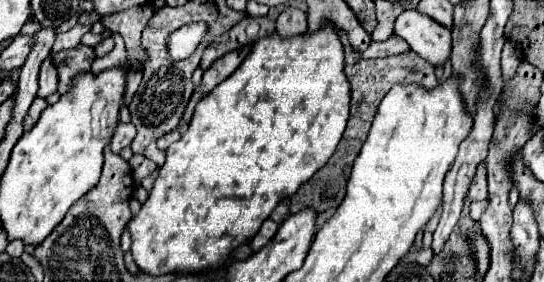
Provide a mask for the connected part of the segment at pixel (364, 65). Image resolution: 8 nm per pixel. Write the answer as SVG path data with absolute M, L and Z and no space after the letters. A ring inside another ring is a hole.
M409 50L405 54L381 58L381 60L361 60L357 64L345 68L345 74L349 76L349 82L351 82L351 116L349 116L349 122L347 122L347 130L345 130L335 154L325 164L325 168L321 168L309 182L305 182L291 196L291 212L293 214L301 208L307 208L307 206L313 206L317 212L323 212L327 208L335 208L335 206L341 204L341 200L345 196L345 184L347 184L347 178L349 178L349 170L351 170L363 142L367 140L367 134L369 134L371 122L375 118L377 106L383 100L383 96L389 92L389 88L395 82L401 82L401 70L403 70L403 82L413 80L417 84L425 86L425 88L437 86L435 68L429 66L427 60L421 60L421 56L417 56L413 50Z

